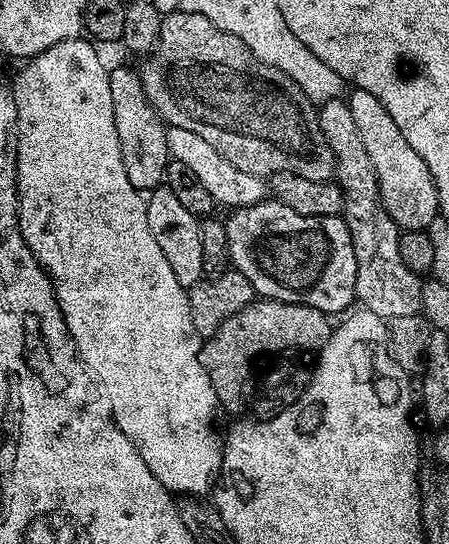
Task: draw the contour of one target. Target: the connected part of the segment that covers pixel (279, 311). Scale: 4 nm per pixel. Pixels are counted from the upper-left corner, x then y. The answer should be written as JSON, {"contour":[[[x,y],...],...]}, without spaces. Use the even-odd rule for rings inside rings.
{"contour":[[[262,298],[228,316],[213,336],[203,341],[198,359],[202,361],[204,372],[208,372],[208,380],[212,380],[212,388],[221,409],[225,411],[242,402],[242,394],[246,394],[246,386],[242,386],[242,382],[246,382],[246,366],[250,366],[250,358],[254,358],[254,354],[262,354],[262,350],[278,350],[278,346],[321,347],[329,340],[331,329],[331,319],[316,308]]]}

